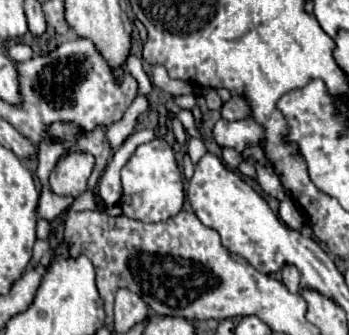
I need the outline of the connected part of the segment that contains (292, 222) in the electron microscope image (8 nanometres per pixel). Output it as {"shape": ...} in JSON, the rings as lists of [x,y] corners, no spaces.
{"shape":[[[286,199],[279,203],[278,216],[289,228],[302,229],[308,221],[293,199]]]}

